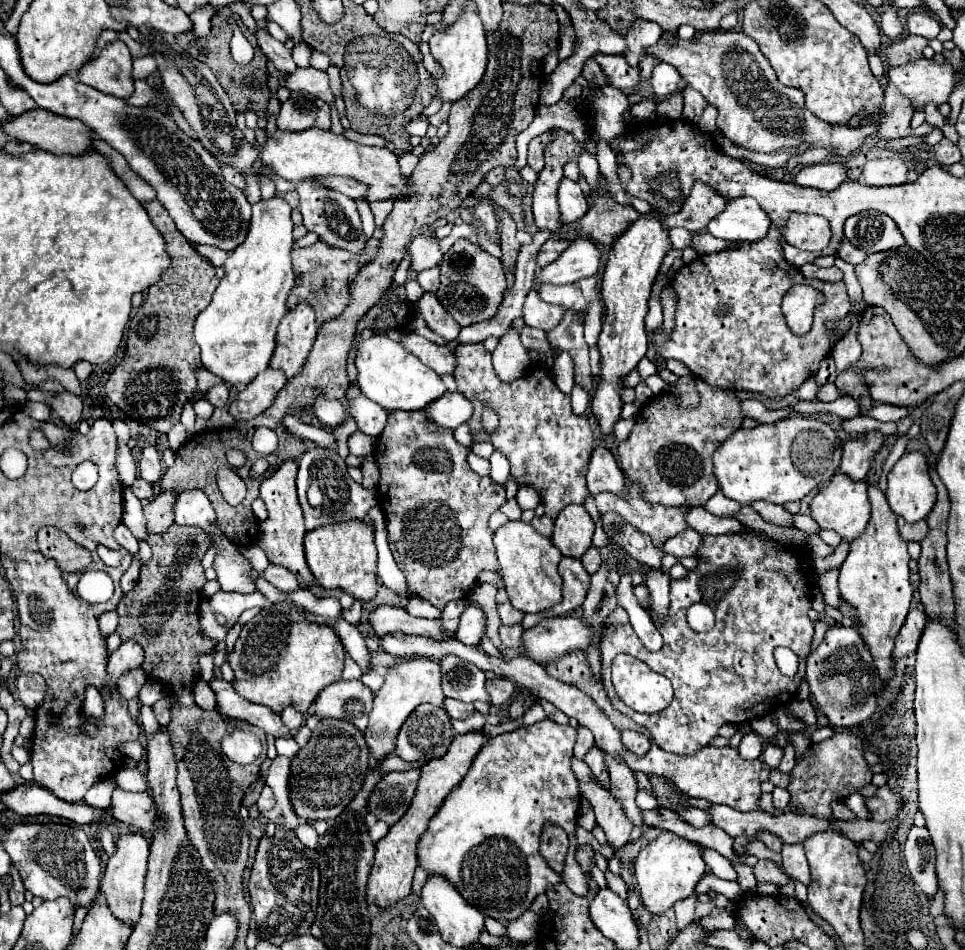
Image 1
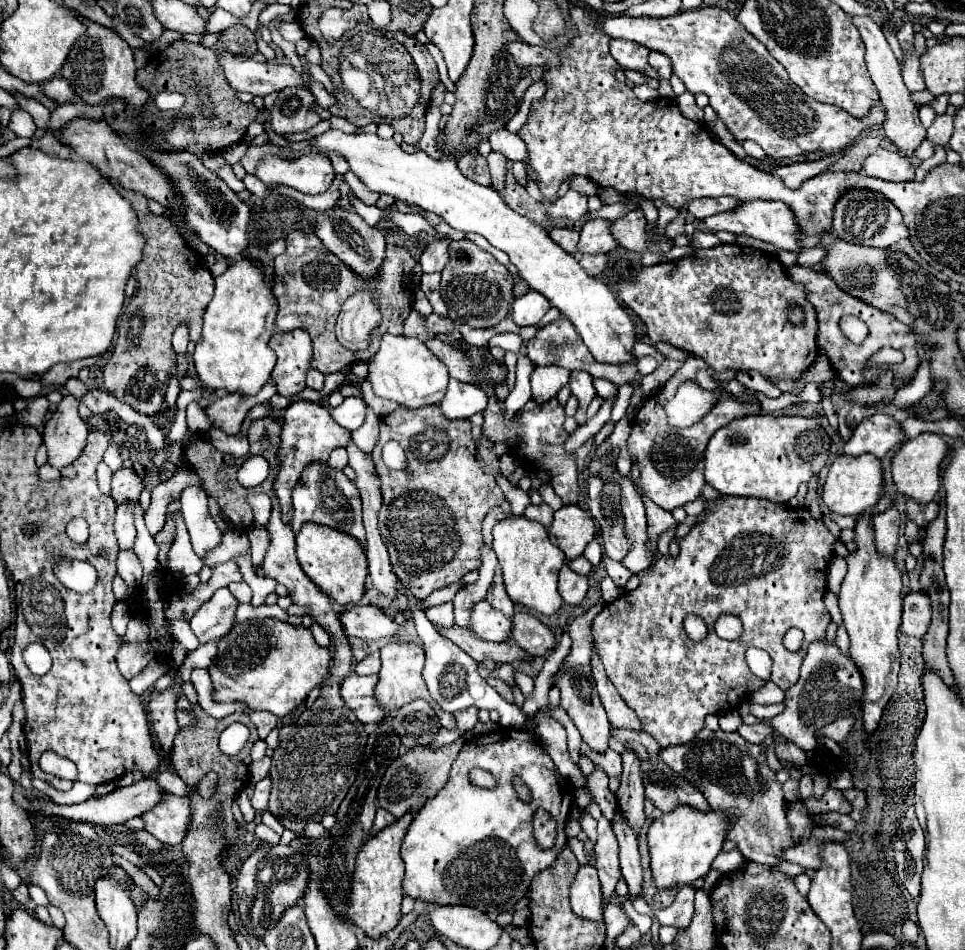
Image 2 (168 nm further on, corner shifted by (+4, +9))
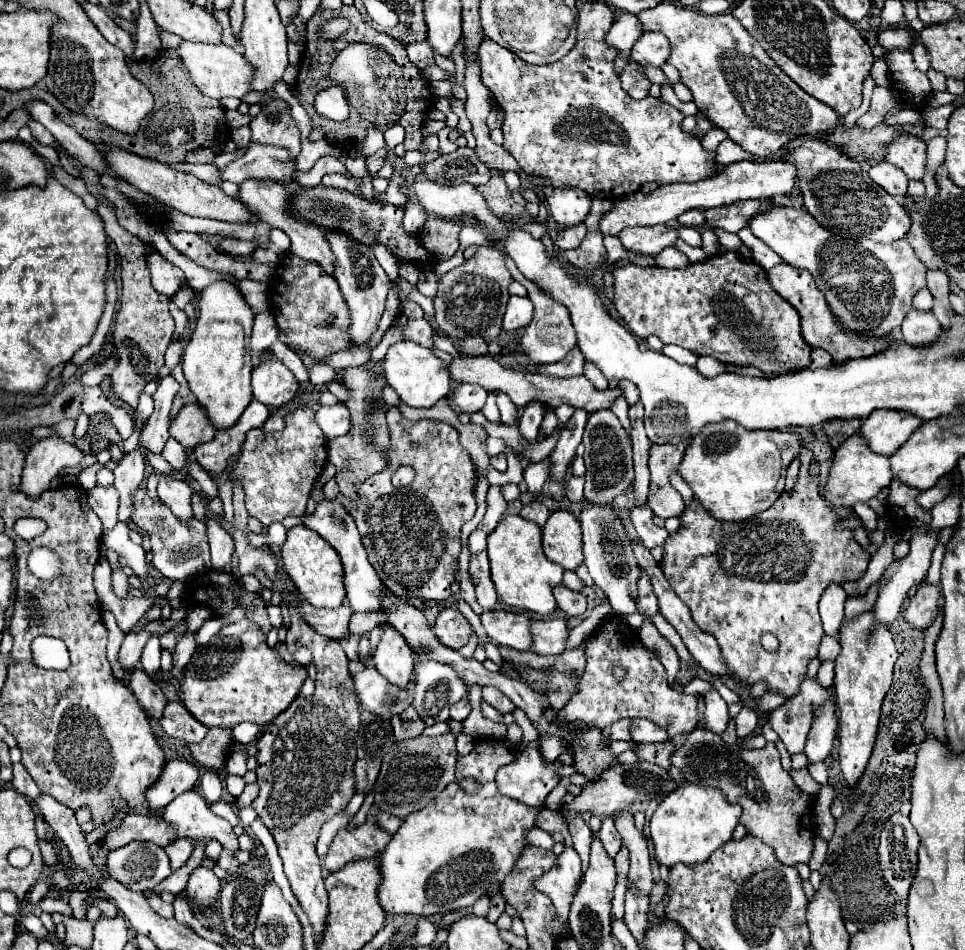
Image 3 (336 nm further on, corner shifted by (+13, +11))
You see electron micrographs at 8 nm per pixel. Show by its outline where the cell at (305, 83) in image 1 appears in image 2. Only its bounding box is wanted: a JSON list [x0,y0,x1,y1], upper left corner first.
[218,49,302,97]

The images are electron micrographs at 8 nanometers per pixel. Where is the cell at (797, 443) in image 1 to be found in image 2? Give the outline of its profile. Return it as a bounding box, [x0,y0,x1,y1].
[704,415,830,503]

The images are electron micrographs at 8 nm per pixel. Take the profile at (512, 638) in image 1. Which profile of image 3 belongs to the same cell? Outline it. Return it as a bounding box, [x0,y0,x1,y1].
[531,619,569,655]

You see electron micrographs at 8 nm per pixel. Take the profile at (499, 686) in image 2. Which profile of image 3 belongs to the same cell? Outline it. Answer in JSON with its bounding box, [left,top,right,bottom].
[483,687,515,713]

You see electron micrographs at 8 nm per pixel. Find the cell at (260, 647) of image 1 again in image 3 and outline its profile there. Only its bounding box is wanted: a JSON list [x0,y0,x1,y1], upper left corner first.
[179,619,305,727]

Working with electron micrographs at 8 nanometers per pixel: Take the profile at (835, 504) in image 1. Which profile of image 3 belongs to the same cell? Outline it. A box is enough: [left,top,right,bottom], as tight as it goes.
[823,433,893,507]

